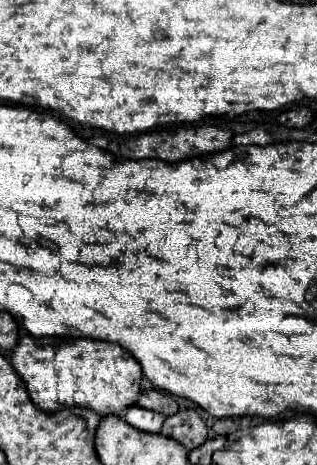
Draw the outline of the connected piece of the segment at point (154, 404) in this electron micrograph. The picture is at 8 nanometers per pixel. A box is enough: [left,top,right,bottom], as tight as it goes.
[137,388,179,416]

